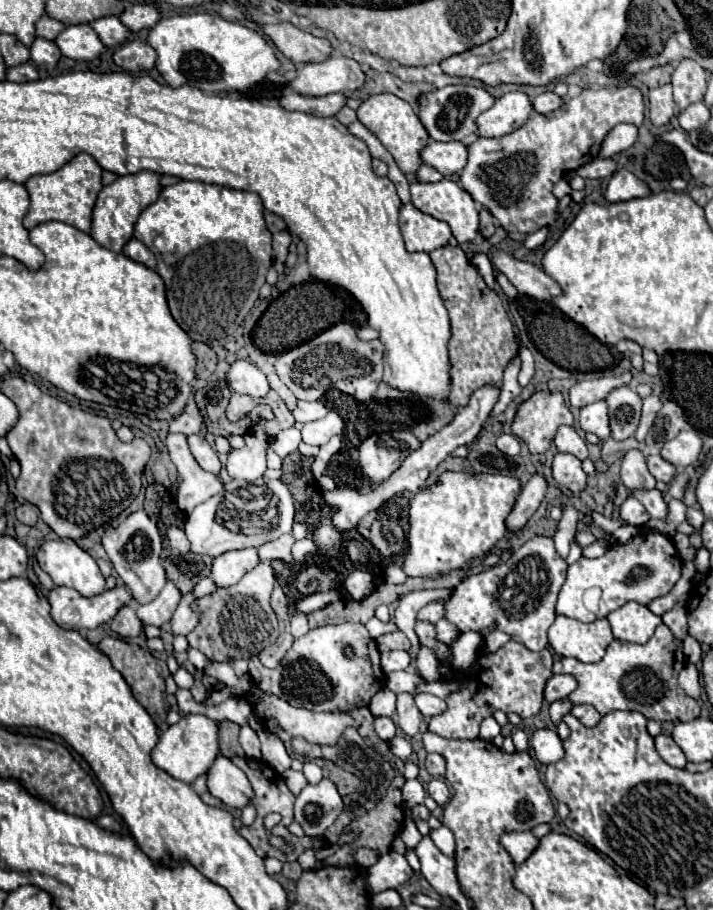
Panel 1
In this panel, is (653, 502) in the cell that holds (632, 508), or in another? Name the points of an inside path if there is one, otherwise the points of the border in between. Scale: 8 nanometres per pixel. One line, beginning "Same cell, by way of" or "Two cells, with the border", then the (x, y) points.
Two cells, with the border (631, 494), (636, 499), (638, 499), (640, 503), (644, 504), (644, 507), (646, 507), (646, 511), (650, 514), (651, 518)

